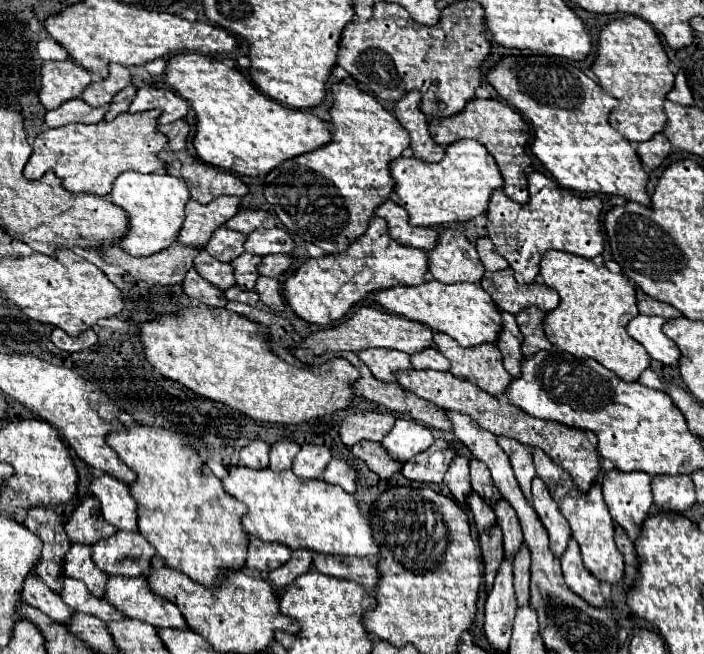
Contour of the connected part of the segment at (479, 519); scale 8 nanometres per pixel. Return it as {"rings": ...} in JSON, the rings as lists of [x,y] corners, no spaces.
{"rings":[[[470,492],[470,494],[466,496],[466,502],[468,502],[468,506],[470,506],[470,512],[474,514],[474,522],[476,522],[478,532],[490,528],[490,524],[496,522],[496,516],[494,516],[492,506],[488,506],[478,494],[472,494],[472,492]]]}

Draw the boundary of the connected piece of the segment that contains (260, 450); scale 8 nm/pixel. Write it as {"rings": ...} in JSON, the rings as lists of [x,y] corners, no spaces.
{"rings":[[[254,440],[242,448],[240,464],[246,468],[254,468],[254,470],[268,468],[268,452],[270,452],[270,446],[266,442]]]}

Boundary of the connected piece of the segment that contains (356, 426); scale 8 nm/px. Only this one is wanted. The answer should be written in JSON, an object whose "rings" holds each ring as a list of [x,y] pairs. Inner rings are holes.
{"rings":[[[358,412],[344,418],[340,426],[340,440],[346,446],[354,446],[360,440],[382,442],[382,438],[390,432],[396,418],[392,414],[382,412]]]}

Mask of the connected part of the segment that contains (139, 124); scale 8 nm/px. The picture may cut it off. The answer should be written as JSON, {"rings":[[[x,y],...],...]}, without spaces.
{"rings":[[[150,110],[142,114],[120,114],[112,122],[98,124],[66,124],[62,128],[44,130],[36,136],[34,152],[24,168],[28,180],[38,180],[46,170],[54,170],[62,178],[66,190],[106,196],[112,190],[114,180],[128,170],[152,174],[166,170],[166,162],[158,158],[158,152],[166,146],[166,136],[158,130],[158,118],[162,110]]]}

